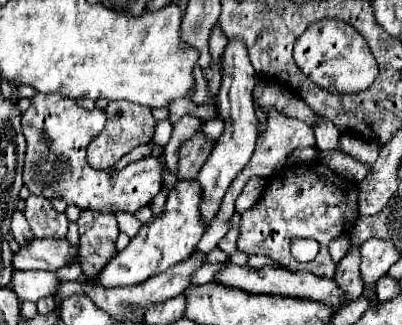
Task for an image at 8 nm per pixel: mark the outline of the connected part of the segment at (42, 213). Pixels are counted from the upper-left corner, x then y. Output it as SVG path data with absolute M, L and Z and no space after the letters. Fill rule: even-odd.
M30 194L26 198L24 216L36 238L64 238L68 232L68 220L62 212L56 212L48 198Z

